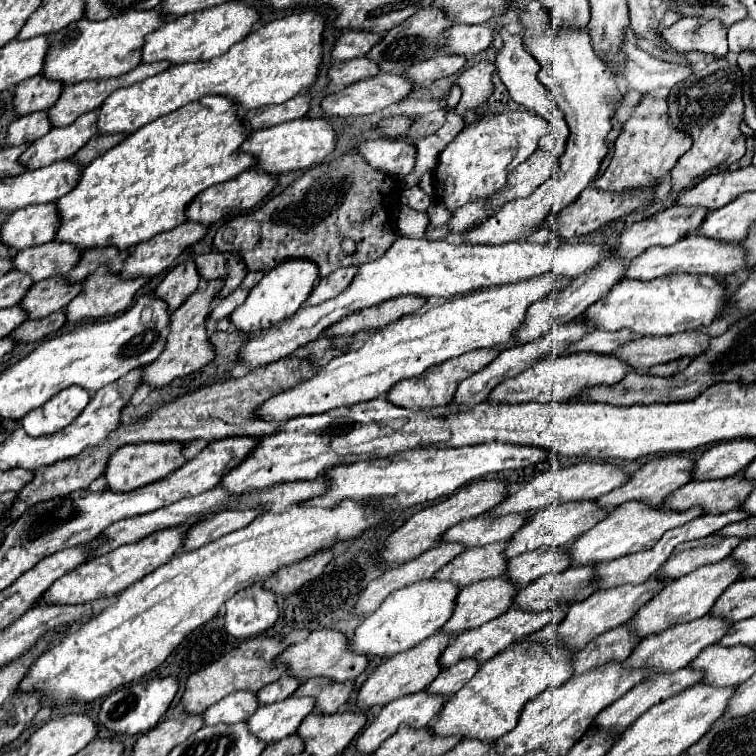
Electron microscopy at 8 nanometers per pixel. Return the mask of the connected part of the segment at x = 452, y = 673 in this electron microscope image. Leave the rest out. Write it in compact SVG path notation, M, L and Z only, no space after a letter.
M467 657L439 673L439 677L427 687L429 693L439 693L439 695L453 695L457 693L465 683L473 679L473 675L479 669L479 661L473 657Z

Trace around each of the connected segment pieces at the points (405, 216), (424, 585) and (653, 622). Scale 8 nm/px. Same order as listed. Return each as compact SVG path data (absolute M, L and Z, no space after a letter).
M403 205L403 207L399 209L397 219L395 219L395 229L397 229L401 235L407 235L407 237L423 237L427 225L429 225L427 213L415 211L415 209L407 207L407 205Z
M425 579L407 585L399 591L393 591L381 603L381 607L375 613L367 615L363 623L357 627L355 637L351 641L351 649L369 657L393 657L397 653L415 647L429 635L437 633L443 627L443 623L449 621L459 591L461 587L457 583L439 581L439 579L429 579L429 581Z
M729 557L715 563L715 565L699 567L693 573L683 575L683 577L667 583L647 605L641 607L641 611L637 611L635 619L631 621L631 627L639 635L653 635L653 633L659 633L659 631L675 625L675 623L687 623L687 621L699 619L711 611L711 607L715 605L719 595L731 583L739 581L741 575L743 575L743 567L735 559L729 559Z

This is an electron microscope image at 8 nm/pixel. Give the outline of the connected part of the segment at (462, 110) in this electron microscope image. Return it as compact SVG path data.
M479 61L471 69L461 73L457 83L459 83L463 95L461 95L459 105L455 107L461 117L467 113L467 109L475 109L487 101L487 97L493 91L493 83L491 83L493 69L495 69L495 65L491 65L487 61Z

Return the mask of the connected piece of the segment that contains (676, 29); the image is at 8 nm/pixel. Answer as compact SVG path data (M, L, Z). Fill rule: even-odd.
M681 19L661 35L677 51L701 51L713 57L727 55L727 27L719 19Z

